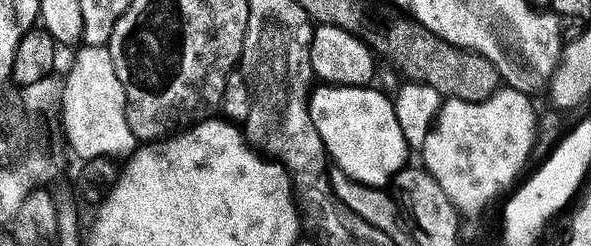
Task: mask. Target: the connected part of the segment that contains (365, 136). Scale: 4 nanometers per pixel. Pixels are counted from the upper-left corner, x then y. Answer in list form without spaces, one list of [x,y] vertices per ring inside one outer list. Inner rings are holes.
[[[318,86],[310,93],[310,117],[326,147],[326,154],[339,171],[353,181],[366,187],[387,189],[397,179],[399,173],[410,163],[412,147],[404,138],[397,117],[395,101],[384,93],[377,92],[374,86],[365,88],[340,88],[337,86]]]

